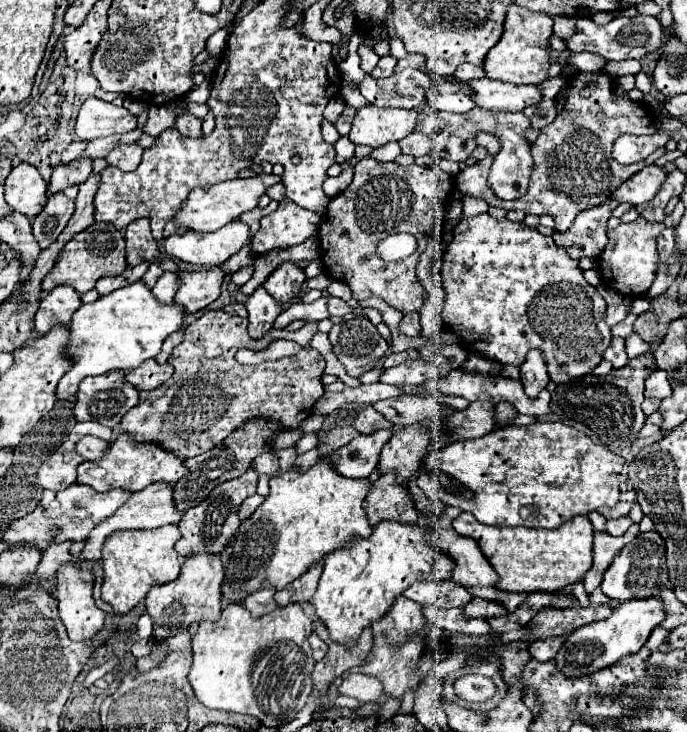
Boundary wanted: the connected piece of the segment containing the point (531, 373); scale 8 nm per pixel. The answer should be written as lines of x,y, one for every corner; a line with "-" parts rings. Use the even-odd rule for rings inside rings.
529,350
521,370
521,382
525,388
525,394
529,398
537,398
539,392
549,384
549,376
545,370
545,360
541,358
539,350

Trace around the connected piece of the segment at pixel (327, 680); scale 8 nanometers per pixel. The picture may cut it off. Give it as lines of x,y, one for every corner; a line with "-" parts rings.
307,608
307,610
315,622
315,634
329,646
327,656
315,664
315,670
311,674
313,690
319,694
319,698
323,698
335,678
339,678
343,672
355,668
355,666
361,666
367,660
367,656
373,648
373,636
371,636
371,630
363,630
359,644
353,648
345,648
333,640
329,640
329,632
325,630
325,626
319,622
319,618
315,618
311,608

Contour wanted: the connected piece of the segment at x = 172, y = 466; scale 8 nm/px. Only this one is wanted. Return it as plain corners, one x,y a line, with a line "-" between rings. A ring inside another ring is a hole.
121,434
109,448
109,454
101,458
101,462
83,462
77,470
77,482
91,486
95,492
109,492
113,488
121,488
125,492
139,492
153,482
165,482
169,486
177,484
181,476
187,474
183,460
167,450
161,450
153,444
133,444
127,434

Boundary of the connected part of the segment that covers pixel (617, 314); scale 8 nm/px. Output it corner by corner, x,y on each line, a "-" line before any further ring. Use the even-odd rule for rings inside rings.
619,304
619,306
607,306
605,322
607,322
609,326
615,326
615,324
619,324
625,316
627,316
627,306
625,306
625,304

